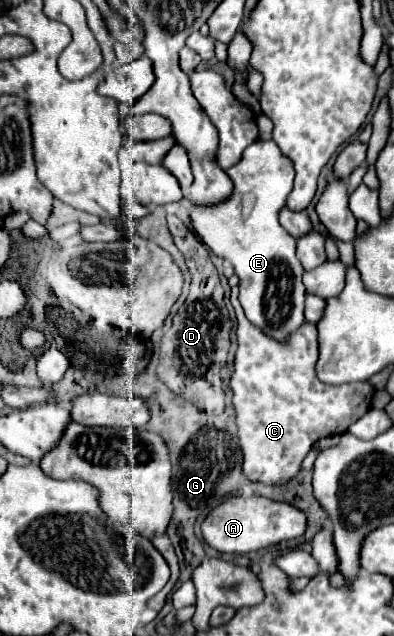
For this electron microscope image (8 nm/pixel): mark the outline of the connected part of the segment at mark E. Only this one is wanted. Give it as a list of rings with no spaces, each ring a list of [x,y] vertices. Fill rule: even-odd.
[[[254,142],[236,166],[226,172],[234,184],[232,194],[210,206],[192,206],[190,220],[194,232],[220,258],[232,262],[240,278],[240,302],[246,318],[274,338],[286,338],[304,322],[302,264],[296,256],[296,238],[278,222],[280,210],[292,192],[294,166],[280,148]]]

